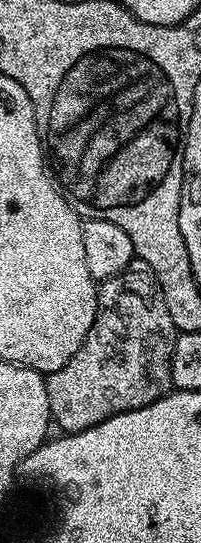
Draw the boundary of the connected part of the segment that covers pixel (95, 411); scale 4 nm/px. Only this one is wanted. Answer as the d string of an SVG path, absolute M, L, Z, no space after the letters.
M147 269L136 270L123 271L99 284L94 325L90 333L86 333L86 341L82 341L78 353L74 353L62 369L45 378L52 421L66 433L85 431L118 413L142 409L173 390L170 361L178 332L174 321L170 321L170 313L166 313L166 301L156 284L156 276Z

